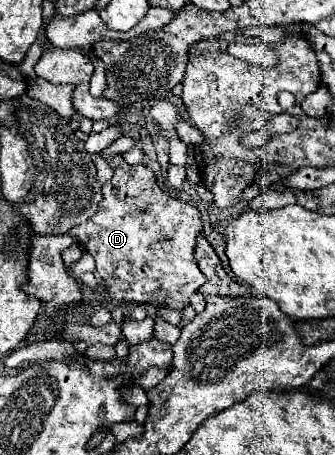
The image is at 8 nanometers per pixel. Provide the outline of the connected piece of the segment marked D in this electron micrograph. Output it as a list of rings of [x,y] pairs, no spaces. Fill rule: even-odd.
[[[117,154],[109,160],[109,166],[115,170],[115,174],[107,184],[103,184],[103,200],[99,202],[97,212],[85,224],[75,226],[69,234],[79,240],[83,250],[93,254],[97,272],[105,280],[111,298],[117,302],[139,302],[183,310],[189,304],[189,296],[199,292],[199,288],[207,282],[193,256],[197,238],[203,230],[201,212],[191,204],[167,196],[157,186],[153,172],[145,164],[131,166],[121,154]]]

